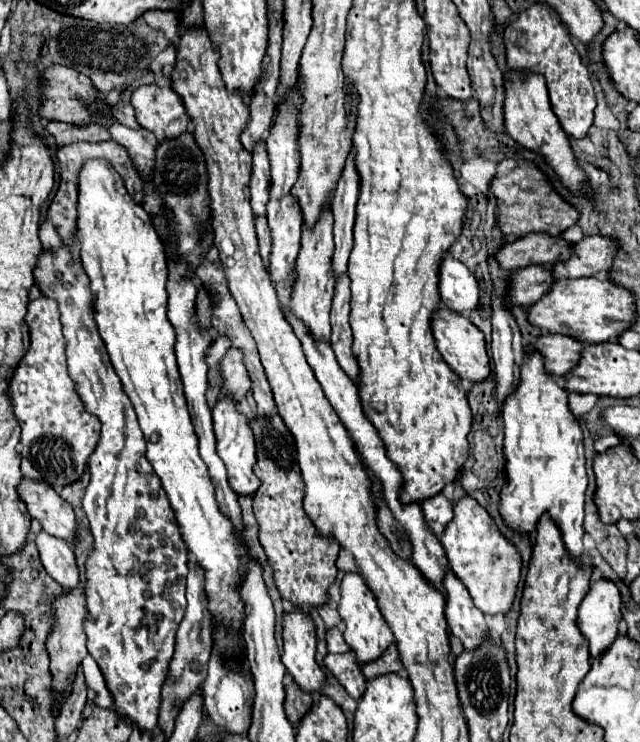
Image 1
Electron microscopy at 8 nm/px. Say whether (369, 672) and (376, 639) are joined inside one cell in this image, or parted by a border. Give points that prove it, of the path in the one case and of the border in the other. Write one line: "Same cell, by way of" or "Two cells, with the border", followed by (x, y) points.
Two cells, with the border (361, 666), (376, 661), (376, 659), (379, 659), (384, 654), (384, 651), (388, 650), (388, 647), (396, 643)

